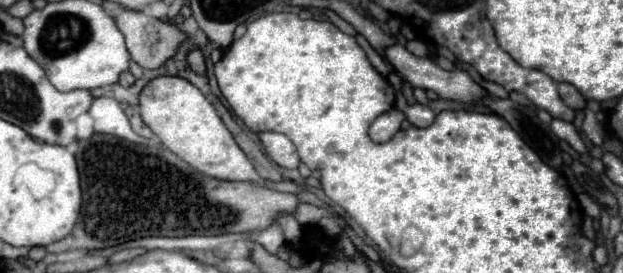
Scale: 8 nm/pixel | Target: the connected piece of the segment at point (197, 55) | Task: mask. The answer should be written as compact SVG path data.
M193 48L187 52L187 64L193 72L197 74L205 74L207 68L205 68L205 58L203 58L203 52L199 48Z

